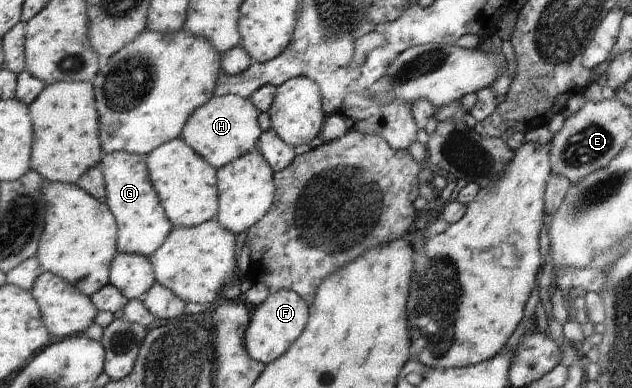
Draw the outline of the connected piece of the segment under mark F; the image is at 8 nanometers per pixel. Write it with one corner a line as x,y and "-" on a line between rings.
281,289
277,293
269,293
262,303
255,306
255,312
247,329
246,346
249,355
266,365
277,361
303,335
310,315
310,304
295,291

